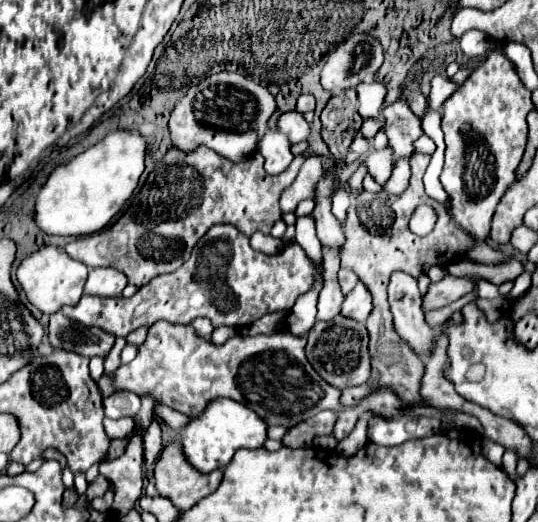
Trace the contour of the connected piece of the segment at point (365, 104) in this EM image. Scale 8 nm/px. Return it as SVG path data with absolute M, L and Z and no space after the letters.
M366 81L358 85L358 113L362 119L374 119L380 115L380 107L384 101L384 87L376 81Z

